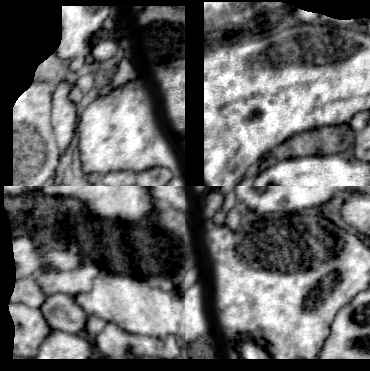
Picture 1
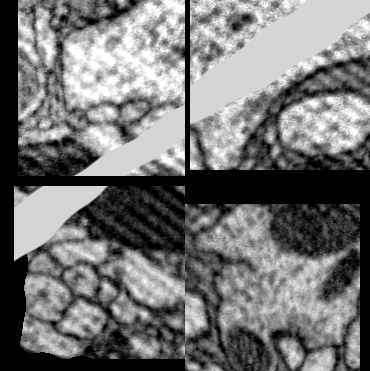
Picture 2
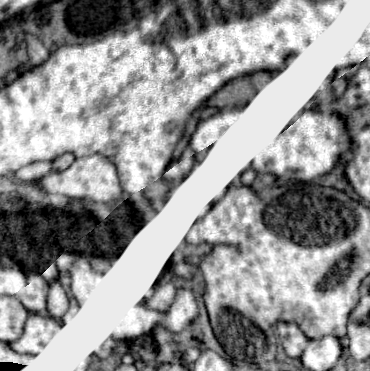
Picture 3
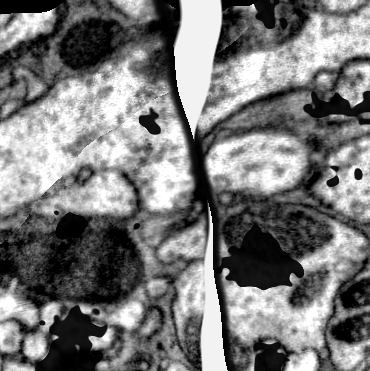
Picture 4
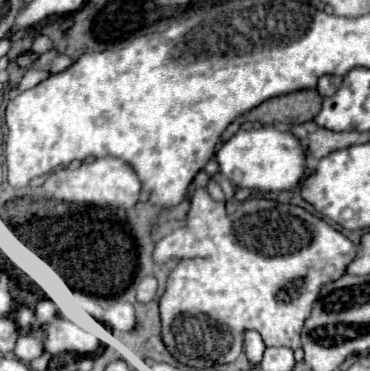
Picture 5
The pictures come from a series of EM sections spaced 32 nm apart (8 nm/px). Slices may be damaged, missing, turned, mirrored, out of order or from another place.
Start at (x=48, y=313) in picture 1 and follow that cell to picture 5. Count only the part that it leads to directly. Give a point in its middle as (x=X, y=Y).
(x=3, y=334)

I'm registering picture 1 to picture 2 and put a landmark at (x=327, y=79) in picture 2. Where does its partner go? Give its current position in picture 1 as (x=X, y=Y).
(x=302, y=143)

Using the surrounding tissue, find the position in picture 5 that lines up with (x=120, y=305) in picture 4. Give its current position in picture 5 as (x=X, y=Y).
(x=113, y=302)

